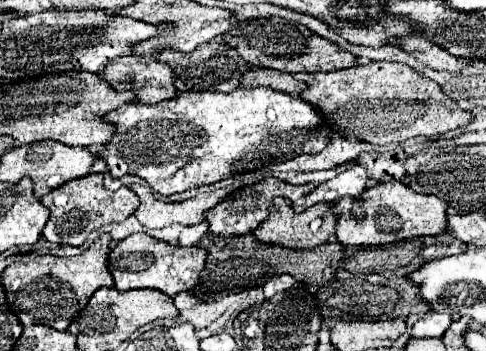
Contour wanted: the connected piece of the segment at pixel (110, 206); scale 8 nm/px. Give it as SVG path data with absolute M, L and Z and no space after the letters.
M90 173L86 177L68 181L62 187L50 191L40 201L42 201L42 205L46 205L50 209L50 219L42 231L44 239L50 243L72 245L72 247L80 247L94 229L100 229L100 227L108 225L110 221L124 221L140 205L138 195L130 187L120 187L118 191L108 191L102 183L102 173Z

